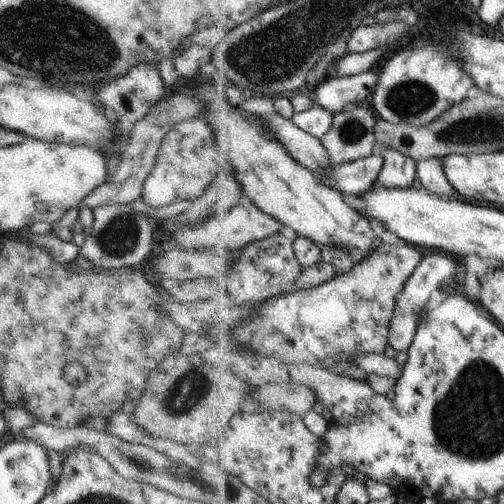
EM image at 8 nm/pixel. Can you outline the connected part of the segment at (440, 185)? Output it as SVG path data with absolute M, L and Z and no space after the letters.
M444 157L420 161L418 166L419 178L422 180L423 188L445 198L452 197L452 194L456 192L455 184L452 184L448 178Z

